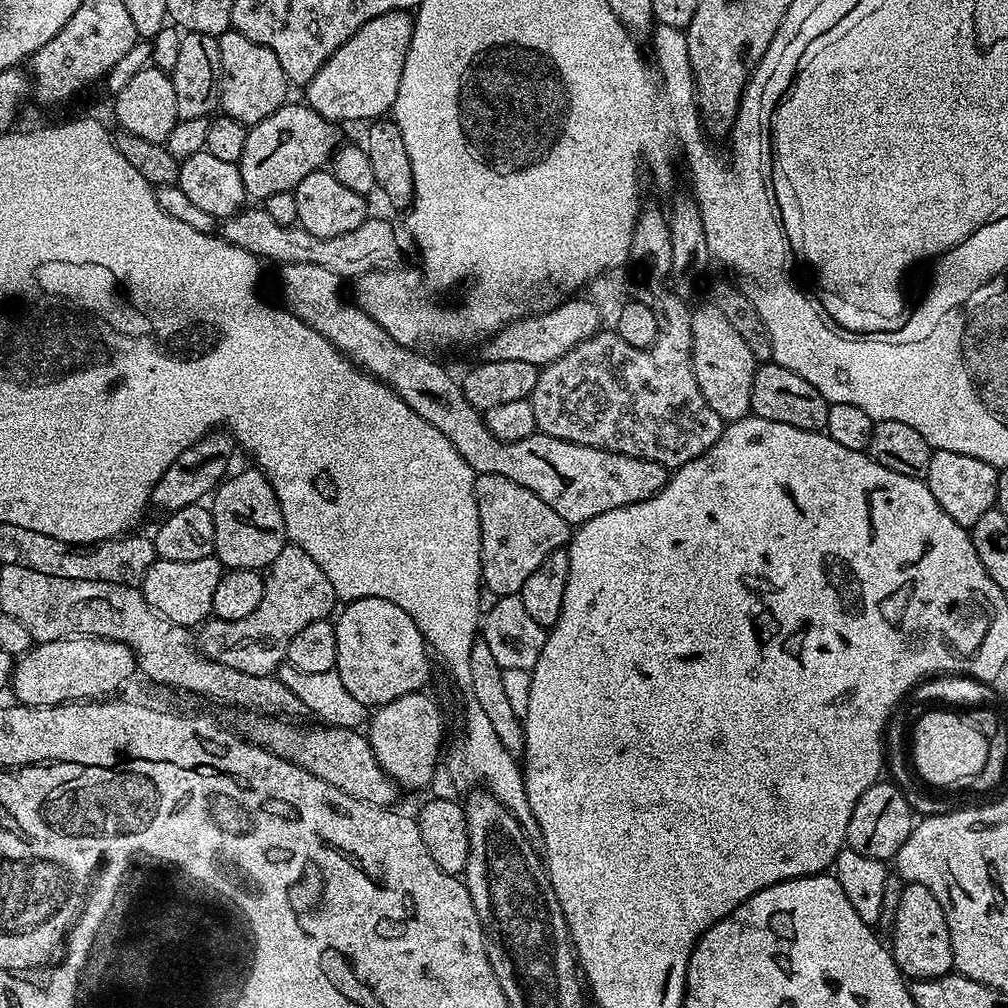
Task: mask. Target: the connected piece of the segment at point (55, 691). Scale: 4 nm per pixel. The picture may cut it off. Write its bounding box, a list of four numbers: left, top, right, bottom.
[10,636,136,708]

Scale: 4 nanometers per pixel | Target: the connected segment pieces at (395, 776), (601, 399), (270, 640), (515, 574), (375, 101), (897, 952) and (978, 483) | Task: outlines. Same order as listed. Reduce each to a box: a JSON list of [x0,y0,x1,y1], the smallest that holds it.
[[366,691,444,787],[530,283,726,466],[198,542,338,676],[476,474,570,597],[306,12,412,122],[890,882,952,978],[926,450,1000,530]]

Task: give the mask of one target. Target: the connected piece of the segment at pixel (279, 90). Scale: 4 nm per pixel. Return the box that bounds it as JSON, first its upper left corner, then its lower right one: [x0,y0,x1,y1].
[218,30,290,126]

